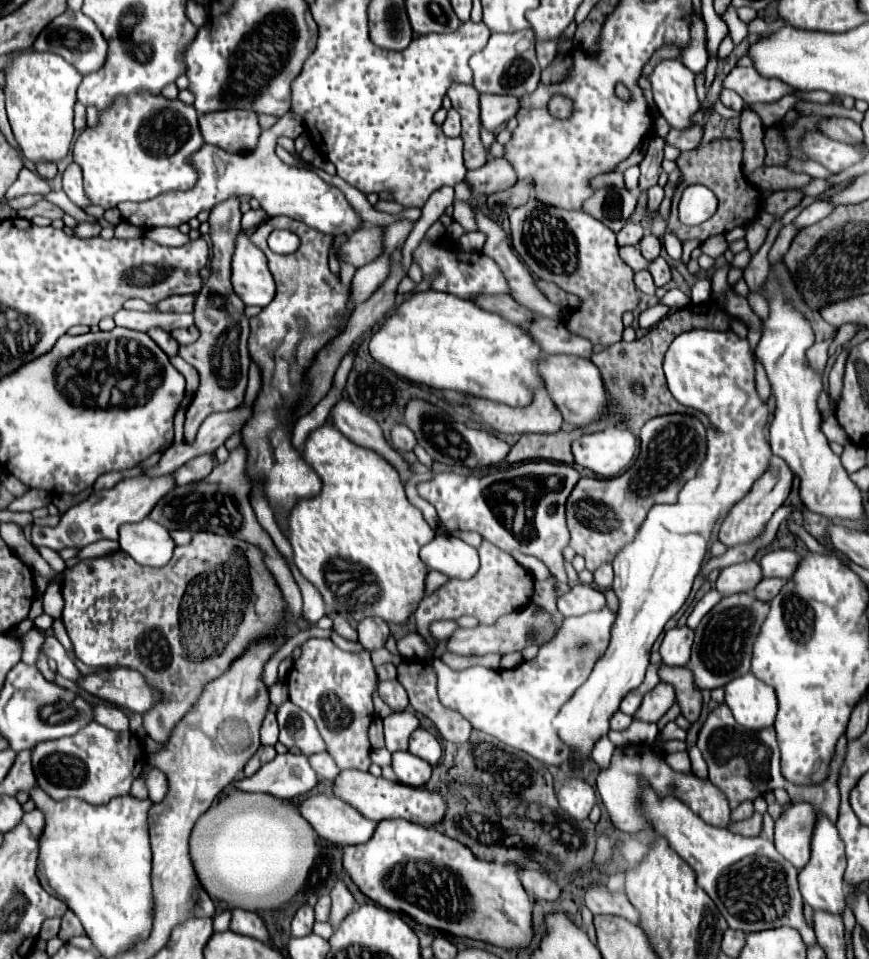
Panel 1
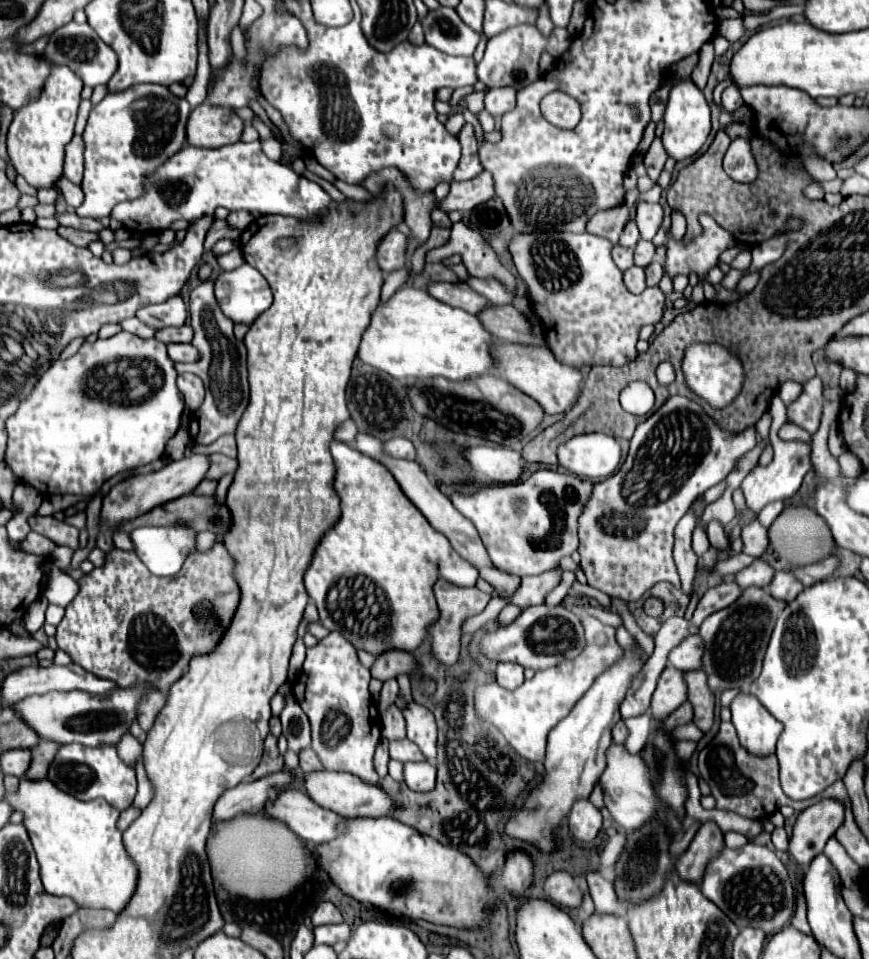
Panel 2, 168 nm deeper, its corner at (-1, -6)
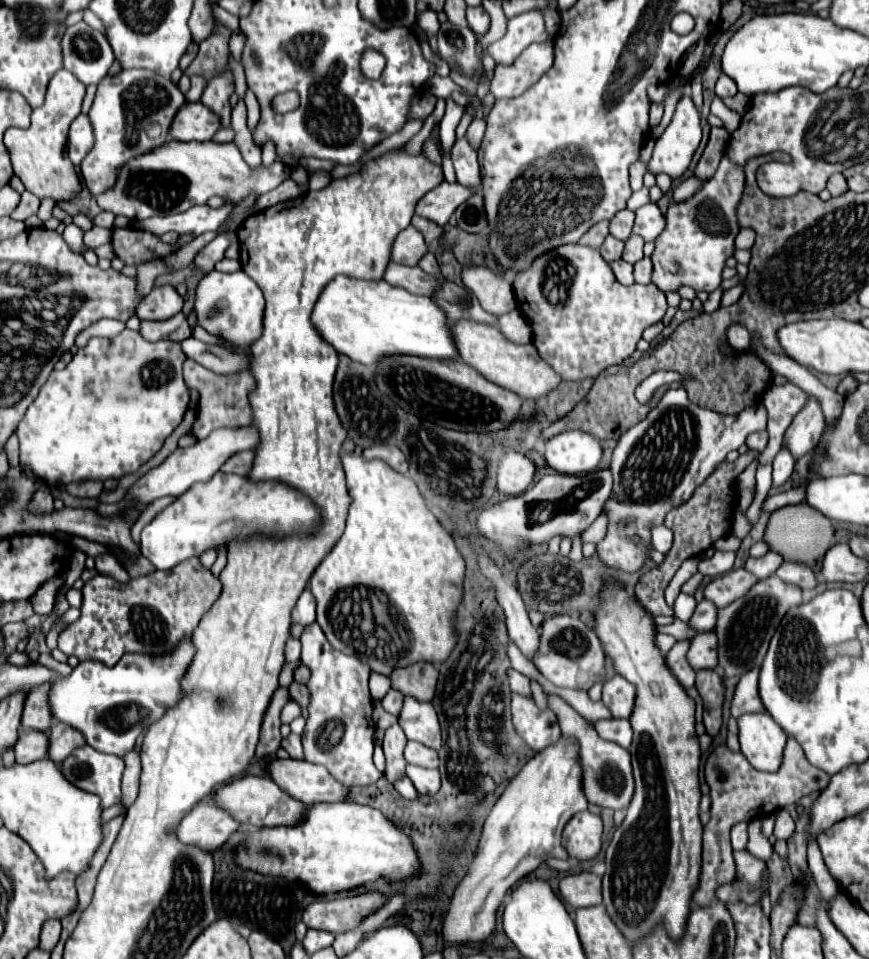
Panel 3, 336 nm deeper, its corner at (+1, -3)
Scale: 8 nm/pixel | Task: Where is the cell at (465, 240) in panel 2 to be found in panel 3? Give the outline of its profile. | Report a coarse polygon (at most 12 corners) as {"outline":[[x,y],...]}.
{"outline":[[482,266],[462,280],[496,318],[516,308],[512,284]]}

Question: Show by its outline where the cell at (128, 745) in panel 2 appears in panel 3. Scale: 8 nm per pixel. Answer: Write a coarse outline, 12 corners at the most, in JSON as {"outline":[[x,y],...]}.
{"outline":[[138,754],[124,756],[122,806],[128,810],[138,796],[142,768]]}

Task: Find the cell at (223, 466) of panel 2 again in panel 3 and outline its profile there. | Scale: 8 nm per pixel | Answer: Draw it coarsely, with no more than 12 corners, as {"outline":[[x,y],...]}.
{"outline":[[256,452],[234,454],[222,472],[248,476]]}

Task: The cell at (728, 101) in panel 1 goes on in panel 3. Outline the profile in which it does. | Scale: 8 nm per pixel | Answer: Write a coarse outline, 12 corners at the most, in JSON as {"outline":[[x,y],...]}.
{"outline":[[726,74],[716,82],[720,98],[734,96],[738,92],[736,82]]}

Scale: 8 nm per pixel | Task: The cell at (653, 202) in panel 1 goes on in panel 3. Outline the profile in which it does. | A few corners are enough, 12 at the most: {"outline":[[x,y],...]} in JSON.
{"outline":[[656,204],[636,210],[632,234],[656,240],[666,226]]}

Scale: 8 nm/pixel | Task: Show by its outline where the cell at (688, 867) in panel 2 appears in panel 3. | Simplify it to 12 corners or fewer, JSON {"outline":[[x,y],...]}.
{"outline":[[788,738],[778,772],[718,746],[704,764],[704,826],[694,906],[734,878],[730,828],[828,786]]}

